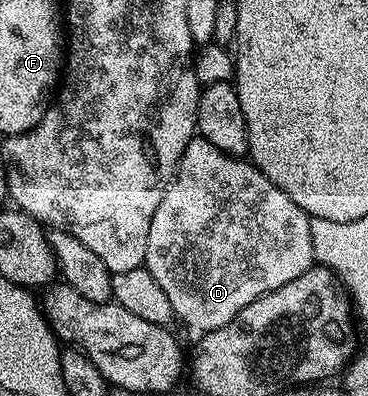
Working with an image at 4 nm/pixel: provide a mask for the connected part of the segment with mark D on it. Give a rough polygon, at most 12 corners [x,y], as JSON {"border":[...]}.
{"border":[[196,134],[143,262],[196,334],[315,264],[312,217]]}

